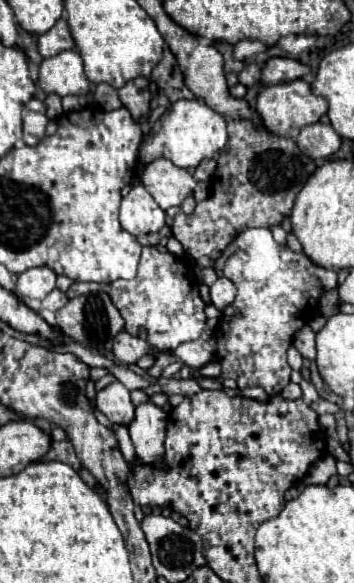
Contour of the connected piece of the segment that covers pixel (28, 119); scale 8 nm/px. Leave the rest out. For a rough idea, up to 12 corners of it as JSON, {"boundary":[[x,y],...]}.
{"boundary":[[25,111],[23,143],[35,147],[45,137],[47,117]]}

